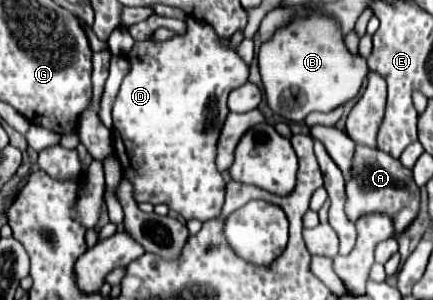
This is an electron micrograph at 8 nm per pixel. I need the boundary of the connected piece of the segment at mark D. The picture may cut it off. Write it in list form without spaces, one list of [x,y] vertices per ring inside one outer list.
[[[190,17],[188,33],[184,37],[176,35],[168,41],[154,41],[152,37],[148,37],[146,41],[134,43],[130,53],[124,55],[130,63],[130,71],[122,79],[120,91],[112,107],[114,153],[122,163],[122,177],[134,185],[134,199],[138,203],[166,203],[186,221],[198,219],[204,223],[208,219],[220,217],[226,183],[214,165],[216,139],[228,115],[228,93],[244,85],[250,75],[248,63],[244,63],[244,59],[240,59],[236,51],[240,41],[242,33],[236,33],[230,39],[230,45],[224,45],[208,23]]]

